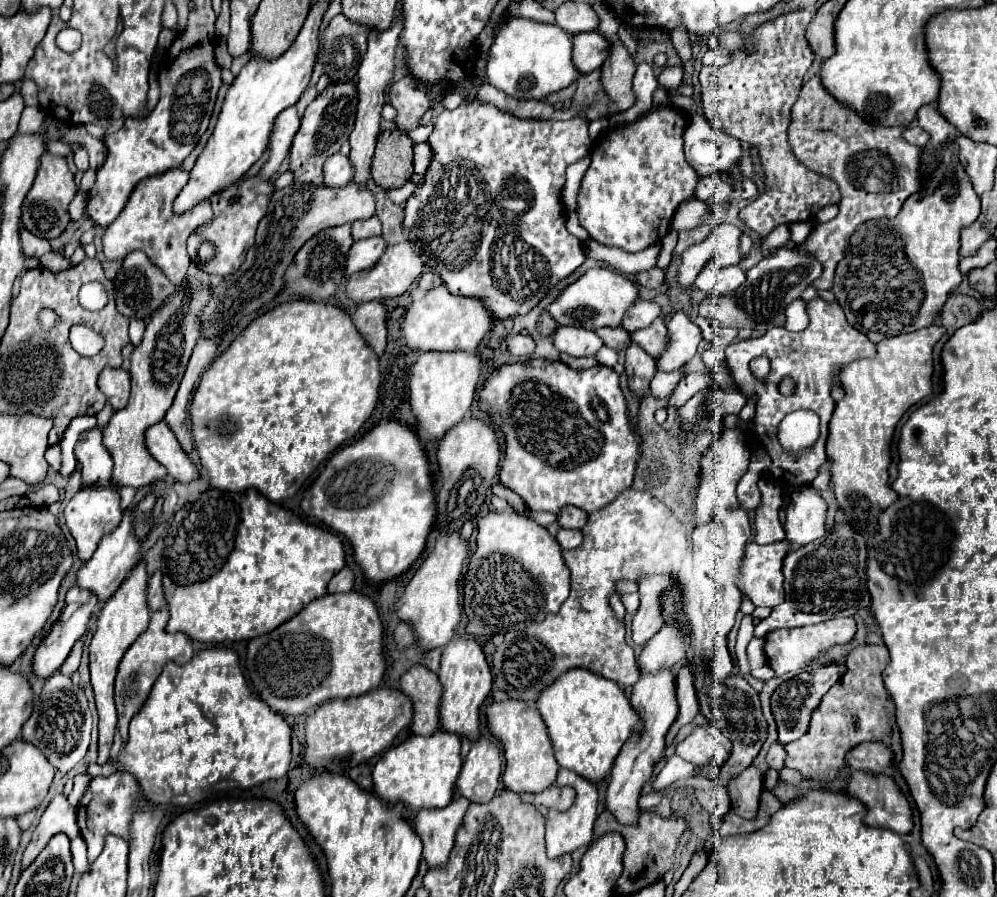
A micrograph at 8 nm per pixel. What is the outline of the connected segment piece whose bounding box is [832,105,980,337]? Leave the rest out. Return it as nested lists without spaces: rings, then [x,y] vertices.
[[[924,105],[918,111],[918,125],[930,133],[930,141],[922,147],[920,153],[920,193],[908,197],[896,217],[872,219],[856,229],[856,233],[848,241],[844,259],[836,267],[832,283],[832,291],[836,295],[836,301],[844,309],[848,323],[852,323],[852,327],[858,331],[868,333],[868,337],[872,337],[874,333],[880,337],[912,333],[936,321],[950,291],[956,289],[962,281],[962,275],[958,271],[960,229],[972,225],[980,215],[980,197],[974,193],[970,177],[964,175],[964,169],[958,161],[958,129],[952,123],[944,121],[934,105]]]

